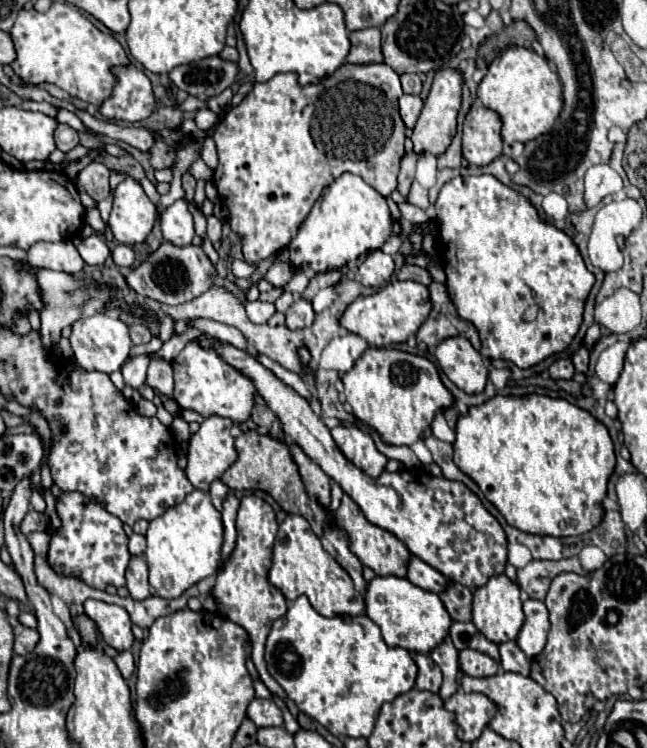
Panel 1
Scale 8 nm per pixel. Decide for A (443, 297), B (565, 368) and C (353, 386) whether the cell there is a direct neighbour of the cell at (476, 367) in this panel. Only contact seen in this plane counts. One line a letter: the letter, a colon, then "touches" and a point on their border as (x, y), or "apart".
A: touches (459, 335)
B: apart
C: touches (437, 366)

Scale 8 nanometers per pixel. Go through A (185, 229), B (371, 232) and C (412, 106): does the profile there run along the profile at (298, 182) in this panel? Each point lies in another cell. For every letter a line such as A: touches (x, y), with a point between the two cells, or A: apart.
A: apart
B: touches (326, 187)
C: touches (399, 112)

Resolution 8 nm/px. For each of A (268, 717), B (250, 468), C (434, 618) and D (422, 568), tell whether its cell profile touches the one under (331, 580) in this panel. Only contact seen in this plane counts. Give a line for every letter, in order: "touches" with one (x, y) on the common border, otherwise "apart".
A: apart
B: touches (307, 521)
C: touches (364, 603)
D: apart

